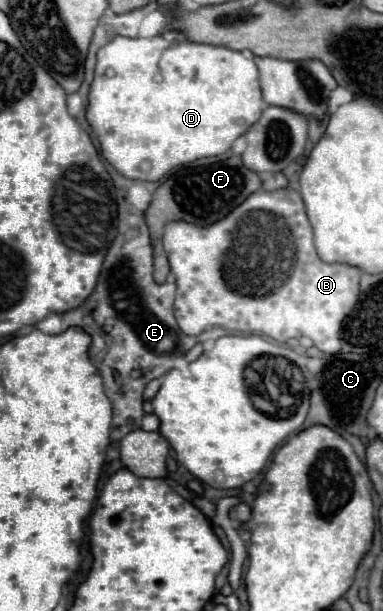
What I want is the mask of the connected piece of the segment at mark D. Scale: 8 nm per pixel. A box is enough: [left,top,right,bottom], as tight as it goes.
[86,36,264,182]

